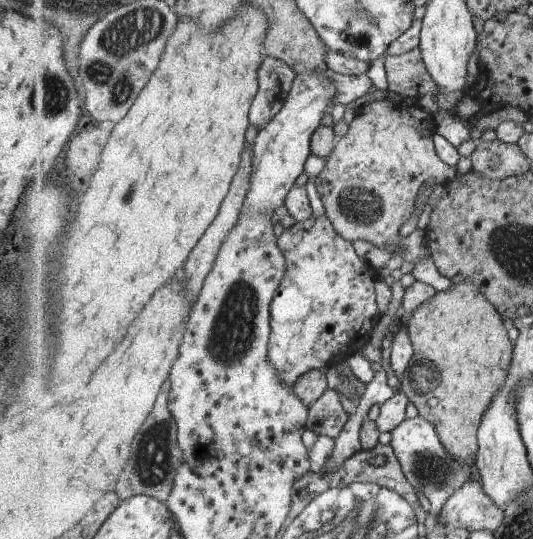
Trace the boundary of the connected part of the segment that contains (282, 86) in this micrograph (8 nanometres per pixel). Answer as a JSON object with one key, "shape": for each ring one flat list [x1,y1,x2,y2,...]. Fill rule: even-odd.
{"shape":[[265,57,259,70,259,93,251,108,252,125,263,129,285,107,297,72,286,61]]}

